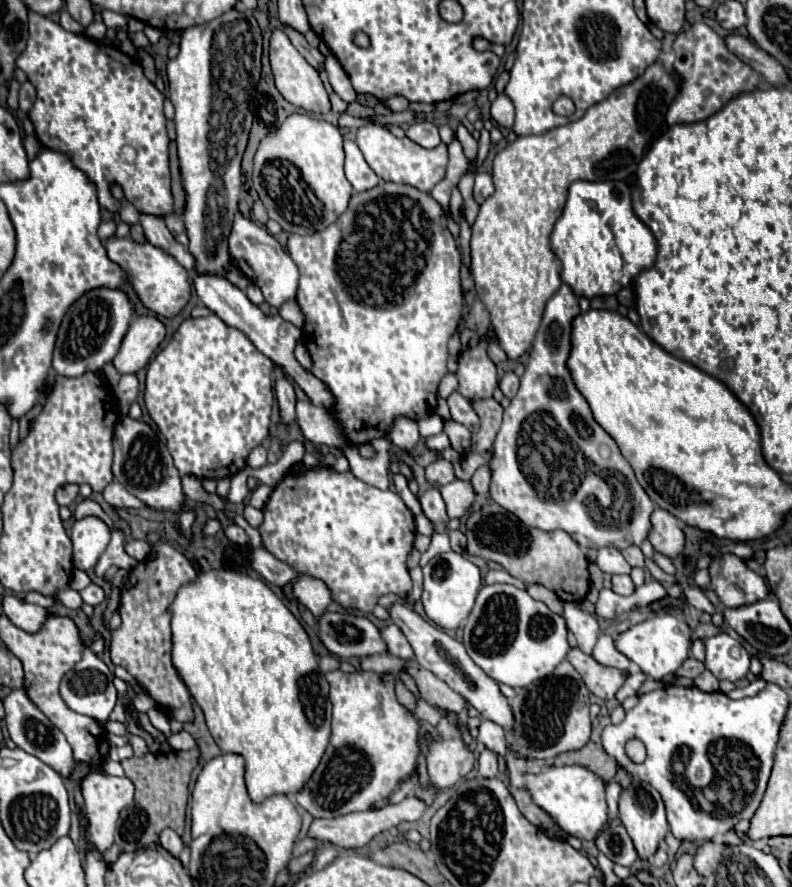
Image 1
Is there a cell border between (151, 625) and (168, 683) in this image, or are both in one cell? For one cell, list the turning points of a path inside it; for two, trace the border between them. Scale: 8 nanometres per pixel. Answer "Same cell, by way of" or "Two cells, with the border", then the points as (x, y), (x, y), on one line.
Same cell, by way of (165, 683)

